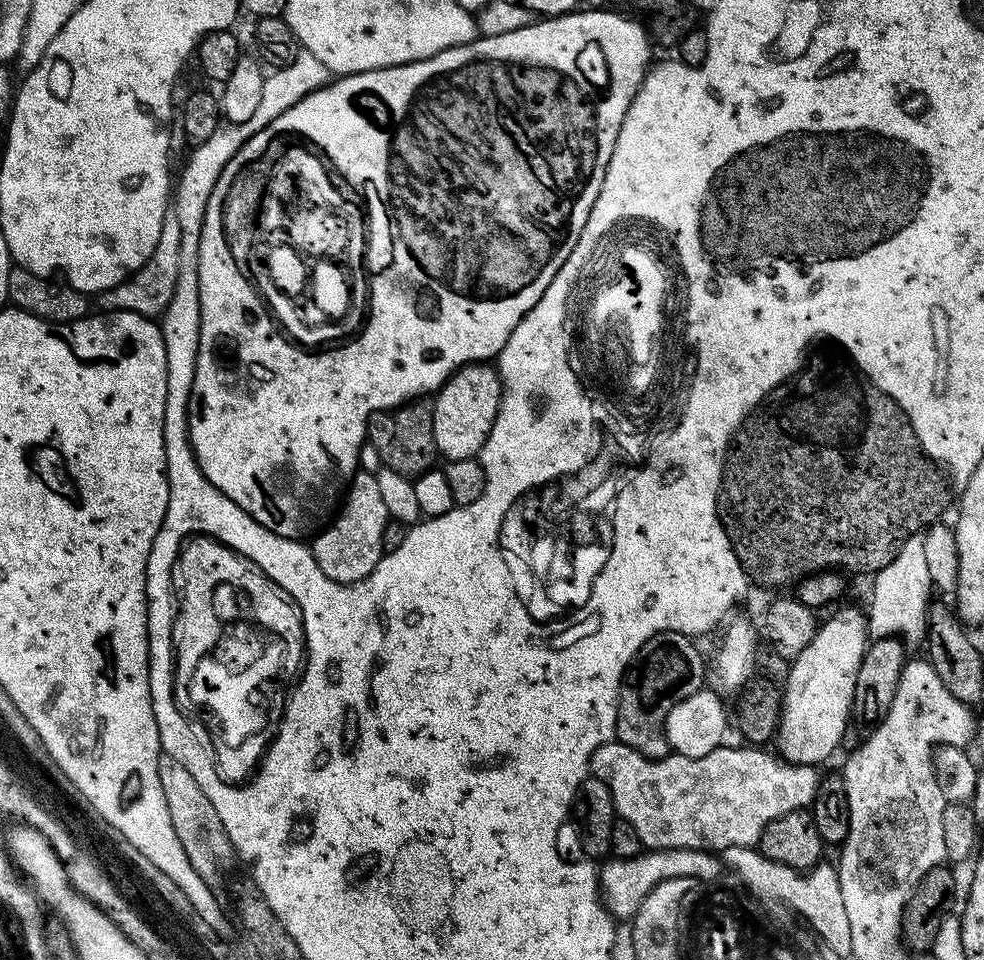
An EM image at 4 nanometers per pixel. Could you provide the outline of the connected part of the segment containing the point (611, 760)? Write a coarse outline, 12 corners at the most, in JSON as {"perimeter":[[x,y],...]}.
{"perimeter":[[760,746],[651,760],[591,775],[645,849],[759,845],[821,773]]}

